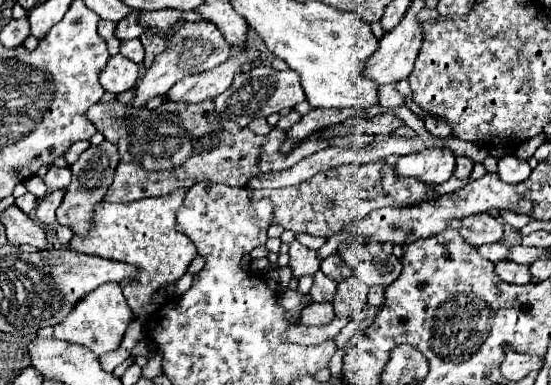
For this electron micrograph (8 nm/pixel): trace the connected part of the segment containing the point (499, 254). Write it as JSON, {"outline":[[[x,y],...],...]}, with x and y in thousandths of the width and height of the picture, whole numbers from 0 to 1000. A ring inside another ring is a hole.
{"outline":[[[898,631],[898,636],[877,636],[877,642],[869,647],[869,657],[873,657],[877,668],[884,668],[887,678],[906,683],[906,678],[920,673],[920,662],[924,662],[924,642],[920,642],[920,636],[913,636],[913,631]]]}

